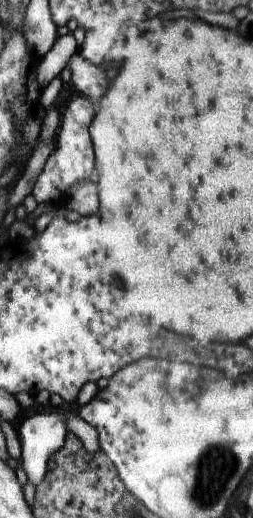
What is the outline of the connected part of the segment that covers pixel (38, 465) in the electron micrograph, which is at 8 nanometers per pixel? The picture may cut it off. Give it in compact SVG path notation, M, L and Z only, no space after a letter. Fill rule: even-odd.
M66 412L50 414L34 414L17 423L17 429L22 444L22 468L28 476L27 482L38 486L46 470L48 462L54 454L64 446L66 436Z

